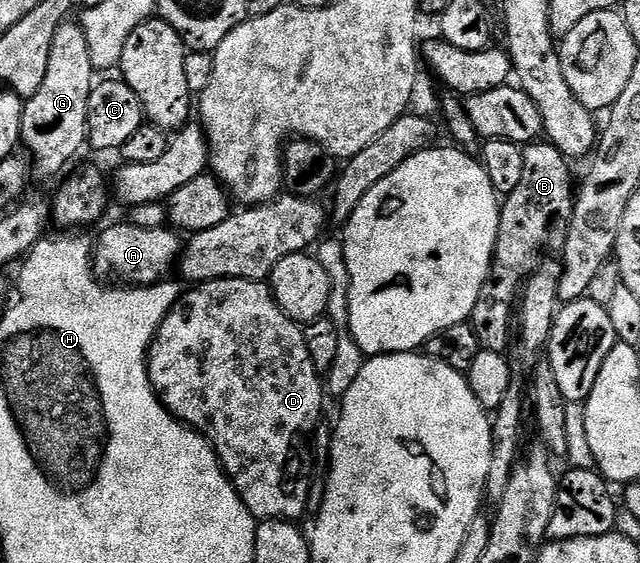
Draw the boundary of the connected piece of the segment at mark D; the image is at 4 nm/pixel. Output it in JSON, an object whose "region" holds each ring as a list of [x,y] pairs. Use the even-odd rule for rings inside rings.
{"region":[[[226,278],[189,287],[152,340],[148,377],[169,412],[209,440],[228,480],[257,521],[299,521],[313,495],[308,439],[320,424],[326,388],[306,350],[304,328],[280,308],[267,283]]]}

